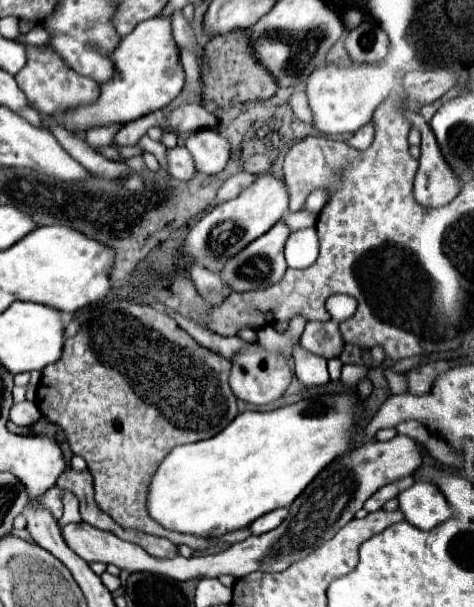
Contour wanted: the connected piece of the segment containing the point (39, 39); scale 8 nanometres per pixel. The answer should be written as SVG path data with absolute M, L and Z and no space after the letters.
M35 26L31 32L27 34L20 34L18 41L21 43L33 44L33 46L43 46L47 44L47 32L41 28L41 26Z

